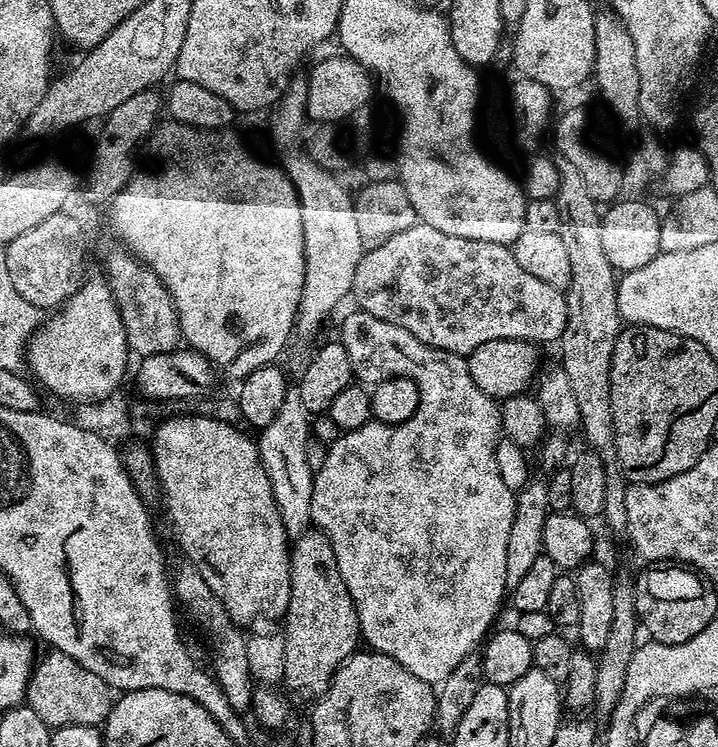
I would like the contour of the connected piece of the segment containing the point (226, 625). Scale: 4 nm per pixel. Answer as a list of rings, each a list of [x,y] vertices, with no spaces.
[[[184,562],[172,578],[172,589],[175,599],[184,608],[189,620],[194,622],[202,631],[206,632],[212,646],[212,675],[219,683],[220,689],[226,696],[227,702],[238,713],[244,714],[251,709],[252,695],[256,686],[250,674],[249,658],[246,653],[247,639],[243,631],[233,623],[226,614],[217,596],[206,585],[202,574],[190,562]]]

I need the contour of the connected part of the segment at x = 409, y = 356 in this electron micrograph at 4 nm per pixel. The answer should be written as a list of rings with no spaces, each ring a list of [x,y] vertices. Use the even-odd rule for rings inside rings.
[[[353,310],[345,318],[338,339],[346,346],[350,362],[357,373],[373,372],[373,377],[376,378],[385,376],[410,378],[418,386],[420,401],[418,410],[406,422],[401,424],[370,422],[358,430],[341,434],[334,443],[327,445],[326,462],[323,463],[322,470],[318,470],[312,477],[311,523],[319,531],[327,534],[334,546],[338,568],[342,570],[342,582],[346,582],[346,590],[350,590],[350,598],[356,607],[363,643],[371,651],[394,658],[402,666],[406,666],[410,674],[422,678],[422,682],[438,686],[448,677],[450,670],[454,670],[454,666],[462,662],[462,658],[473,655],[475,648],[472,647],[476,643],[477,647],[489,635],[496,610],[503,598],[504,601],[506,598],[506,541],[510,538],[510,526],[514,522],[516,498],[506,486],[506,482],[502,482],[502,474],[498,474],[496,446],[502,436],[500,409],[497,401],[482,390],[478,390],[478,386],[474,386],[474,378],[470,378],[468,361],[465,357],[426,346],[418,342],[418,338],[414,338],[410,330],[402,330],[402,326],[382,322],[382,318],[374,318],[374,314]]]

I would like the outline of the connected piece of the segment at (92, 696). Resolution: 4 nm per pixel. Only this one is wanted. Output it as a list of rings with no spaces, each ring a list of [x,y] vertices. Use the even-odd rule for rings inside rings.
[[[48,650],[43,656],[44,653],[32,670],[26,697],[27,707],[32,708],[34,714],[38,714],[38,718],[42,718],[42,722],[46,722],[53,730],[62,726],[103,725],[114,703],[114,692],[107,682],[66,654]]]

